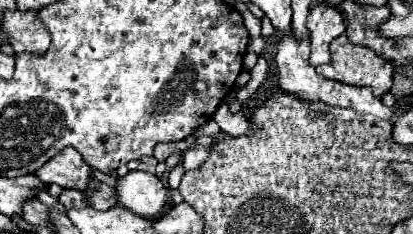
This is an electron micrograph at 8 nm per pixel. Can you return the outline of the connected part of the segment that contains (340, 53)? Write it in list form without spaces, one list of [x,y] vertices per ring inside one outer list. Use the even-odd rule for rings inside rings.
[[[345,34],[331,42],[331,62],[315,70],[331,80],[369,86],[377,98],[391,88],[391,76],[395,72],[389,60],[383,60],[383,56],[377,56],[371,48],[351,44]]]

